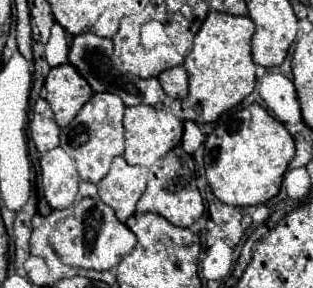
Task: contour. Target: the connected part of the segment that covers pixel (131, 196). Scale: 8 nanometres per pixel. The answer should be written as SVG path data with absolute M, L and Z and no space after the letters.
M115 157L109 173L97 183L99 199L107 203L121 223L135 213L135 205L145 191L147 171L129 165L123 157Z

